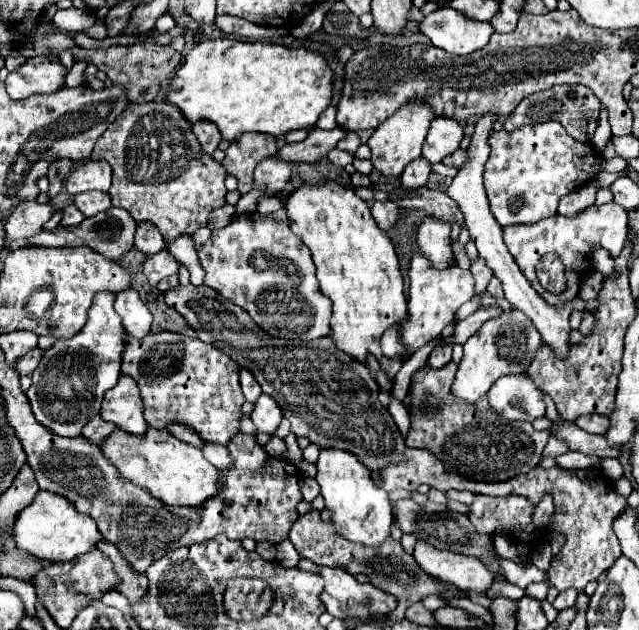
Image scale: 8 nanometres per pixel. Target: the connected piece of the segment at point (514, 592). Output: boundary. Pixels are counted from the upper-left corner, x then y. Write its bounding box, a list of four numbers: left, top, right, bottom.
[486,581,525,599]

